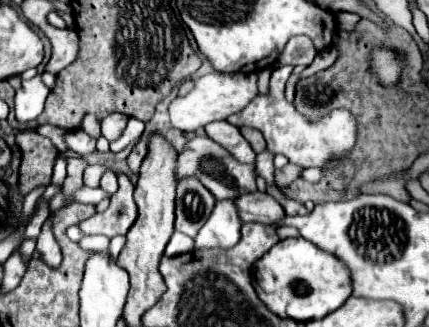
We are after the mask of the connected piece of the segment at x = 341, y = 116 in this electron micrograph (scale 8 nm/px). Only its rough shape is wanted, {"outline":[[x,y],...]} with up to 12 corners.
{"outline":[[292,66],[272,72],[230,124],[264,134],[268,150],[322,168],[356,142],[356,118],[312,122],[284,98]]}

